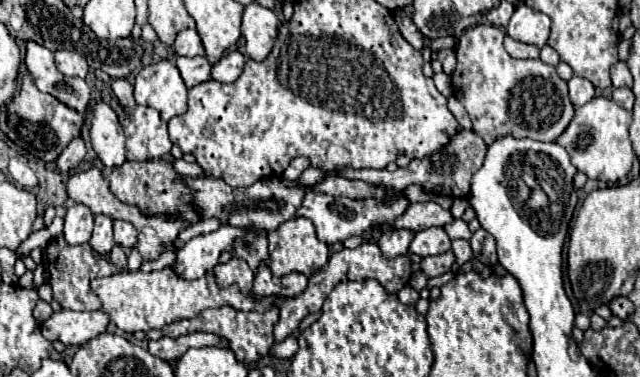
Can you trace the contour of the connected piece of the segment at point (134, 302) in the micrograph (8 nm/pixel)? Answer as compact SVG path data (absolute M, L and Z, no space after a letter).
M165 267L161 271L149 271L149 273L121 271L113 277L103 277L93 281L91 289L99 295L103 311L109 313L111 321L125 333L135 333L135 331L147 333L151 329L163 329L163 325L181 319L193 319L203 309L211 309L211 307L229 305L237 311L255 311L255 309L271 309L273 305L277 305L279 299L283 299L283 297L247 297L241 293L237 285L221 287L213 275L187 281L179 277L173 267Z

